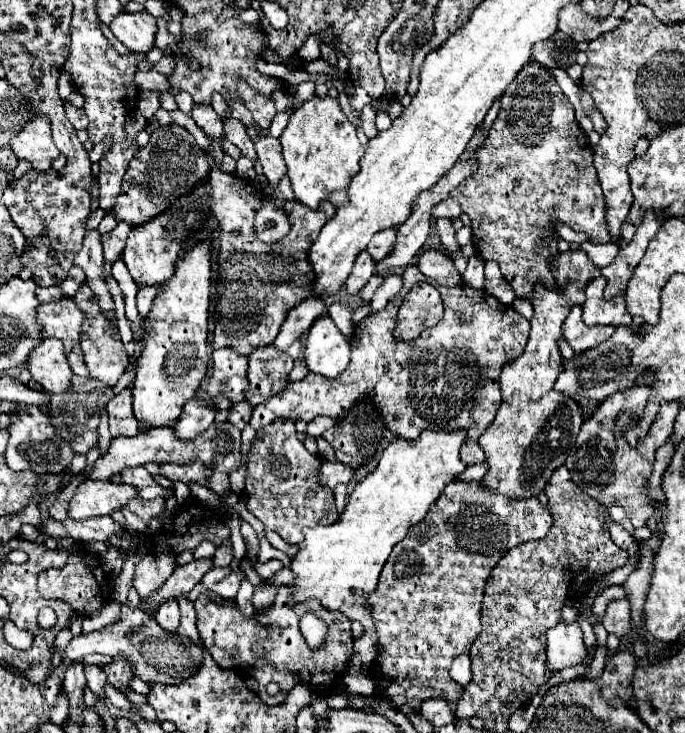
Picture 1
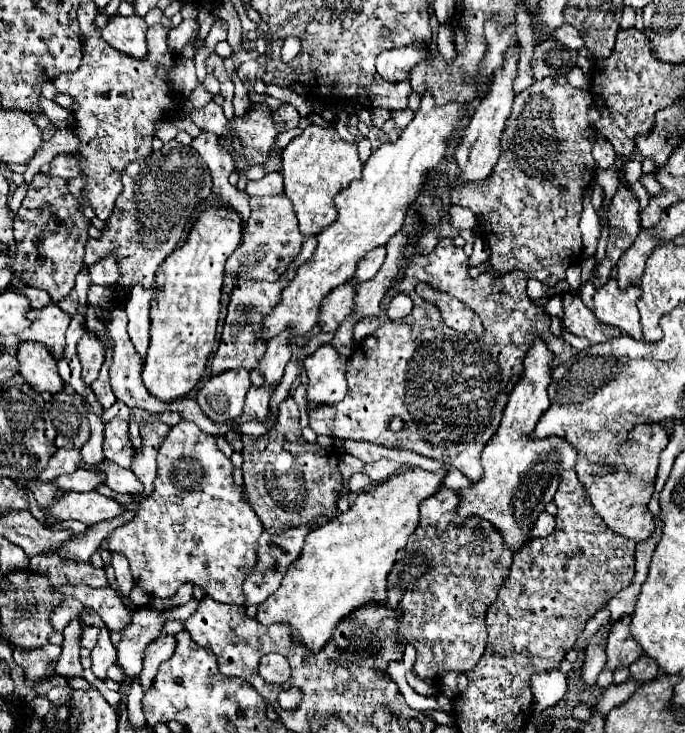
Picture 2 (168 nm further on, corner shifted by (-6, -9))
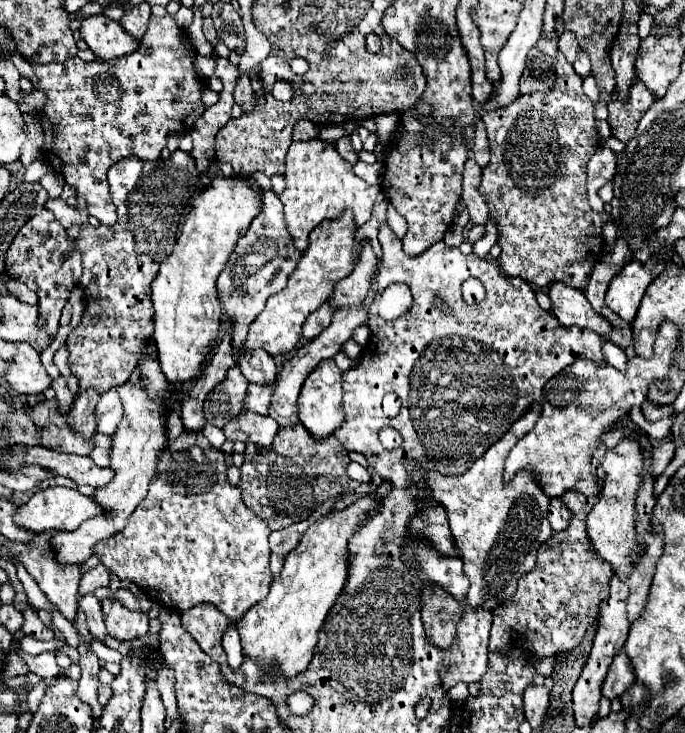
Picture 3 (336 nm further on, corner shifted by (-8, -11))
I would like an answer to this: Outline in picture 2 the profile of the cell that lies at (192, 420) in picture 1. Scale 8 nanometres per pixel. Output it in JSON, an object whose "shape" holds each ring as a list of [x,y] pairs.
{"shape":[[[181,421],[177,423],[171,433],[167,435],[167,441],[163,441],[161,449],[159,449],[159,455],[157,455],[157,479],[155,479],[155,491],[153,495],[141,503],[141,509],[139,513],[135,515],[133,521],[129,521],[127,525],[115,529],[115,533],[111,533],[111,537],[107,537],[107,551],[113,555],[113,553],[119,553],[119,555],[125,555],[129,559],[129,569],[133,573],[133,579],[135,583],[147,591],[149,597],[173,597],[177,593],[177,589],[183,585],[183,583],[191,583],[191,585],[197,585],[205,591],[207,597],[219,601],[219,603],[231,603],[231,605],[245,605],[245,593],[243,593],[243,581],[247,575],[251,575],[255,571],[255,563],[257,563],[257,541],[263,533],[263,525],[261,521],[257,519],[255,511],[251,509],[251,505],[243,499],[243,487],[241,485],[235,485],[233,483],[233,463],[231,459],[227,459],[215,445],[215,439],[207,433],[203,433],[197,425],[189,423],[189,421]]]}

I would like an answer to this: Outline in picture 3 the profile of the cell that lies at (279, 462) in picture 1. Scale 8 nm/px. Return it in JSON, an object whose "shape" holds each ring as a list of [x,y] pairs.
{"shape":[[[301,423],[293,427],[279,427],[279,433],[271,447],[257,447],[255,443],[247,443],[245,447],[245,463],[241,465],[241,497],[245,505],[259,515],[271,531],[285,529],[293,523],[305,521],[325,499],[341,493],[359,493],[377,499],[377,507],[367,515],[375,515],[382,506],[375,493],[375,485],[359,483],[347,477],[349,455],[347,449],[329,435],[325,439],[311,439],[309,431]]]}

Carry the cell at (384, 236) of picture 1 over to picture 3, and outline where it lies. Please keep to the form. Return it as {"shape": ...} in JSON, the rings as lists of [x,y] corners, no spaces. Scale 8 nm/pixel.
{"shape":[[[367,245],[353,273],[335,285],[335,291],[331,295],[333,305],[343,307],[343,305],[361,303],[375,283],[379,265],[381,265],[381,259],[377,259],[371,245]]]}

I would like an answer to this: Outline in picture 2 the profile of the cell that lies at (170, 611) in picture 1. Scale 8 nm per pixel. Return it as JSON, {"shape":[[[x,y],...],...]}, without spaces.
{"shape":[[[171,635],[159,637],[159,639],[151,641],[151,645],[147,645],[147,651],[145,651],[145,657],[143,657],[143,671],[139,675],[143,691],[147,691],[153,685],[159,665],[163,661],[171,659],[173,651],[175,651],[175,637],[171,637]]]}

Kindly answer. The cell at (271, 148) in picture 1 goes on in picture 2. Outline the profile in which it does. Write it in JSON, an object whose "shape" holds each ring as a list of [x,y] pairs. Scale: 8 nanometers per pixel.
{"shape":[[[281,193],[275,197],[249,197],[249,205],[251,215],[243,231],[243,241],[227,259],[225,275],[245,281],[279,281],[303,245],[303,235],[295,225],[295,213],[291,213],[291,201]]]}

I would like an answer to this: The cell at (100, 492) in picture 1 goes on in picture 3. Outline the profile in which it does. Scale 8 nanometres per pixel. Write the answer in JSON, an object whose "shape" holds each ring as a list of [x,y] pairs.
{"shape":[[[49,487],[43,491],[37,491],[29,503],[21,505],[17,511],[17,523],[23,529],[31,529],[35,533],[47,531],[47,529],[57,529],[57,531],[75,531],[85,519],[93,519],[97,515],[103,515],[103,507],[97,505],[91,497],[81,495],[77,489],[67,489],[67,487]]]}

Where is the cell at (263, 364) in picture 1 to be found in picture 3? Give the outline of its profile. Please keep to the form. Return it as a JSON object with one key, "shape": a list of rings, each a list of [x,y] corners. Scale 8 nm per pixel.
{"shape":[[[241,411],[241,415],[223,427],[227,439],[253,441],[259,447],[269,447],[277,435],[277,429],[277,423],[273,423],[269,415],[253,415],[251,411]]]}

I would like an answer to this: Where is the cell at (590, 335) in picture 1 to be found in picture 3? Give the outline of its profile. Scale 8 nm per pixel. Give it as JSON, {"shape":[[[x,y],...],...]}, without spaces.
{"shape":[[[553,283],[549,287],[549,299],[553,303],[553,315],[559,319],[563,327],[573,327],[573,325],[585,327],[601,337],[613,331],[611,323],[593,311],[593,307],[589,305],[589,301],[581,291],[567,287],[563,283]]]}

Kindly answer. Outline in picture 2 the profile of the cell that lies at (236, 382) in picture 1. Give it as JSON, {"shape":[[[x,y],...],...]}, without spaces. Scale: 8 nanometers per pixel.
{"shape":[[[247,369],[227,371],[219,377],[211,377],[203,385],[197,393],[197,403],[211,421],[223,423],[239,417],[249,387],[251,381]]]}

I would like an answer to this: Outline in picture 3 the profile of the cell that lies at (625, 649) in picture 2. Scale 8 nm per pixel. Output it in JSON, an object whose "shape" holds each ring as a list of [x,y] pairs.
{"shape":[[[619,651],[609,667],[609,673],[605,677],[605,683],[603,683],[603,695],[607,699],[615,699],[615,697],[621,697],[623,691],[627,691],[635,681],[635,675],[633,675],[633,665],[629,663],[625,651]]]}

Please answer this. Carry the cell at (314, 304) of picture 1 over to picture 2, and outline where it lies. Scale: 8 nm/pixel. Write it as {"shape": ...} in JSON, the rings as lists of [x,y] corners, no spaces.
{"shape":[[[283,333],[283,337],[275,337],[267,341],[267,349],[263,359],[255,369],[249,371],[251,385],[263,387],[263,385],[277,385],[283,377],[285,365],[291,359],[291,347],[289,347],[289,333]]]}

